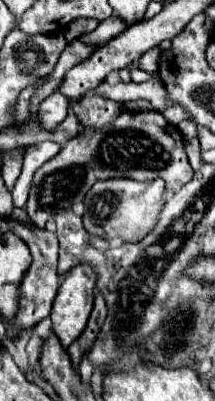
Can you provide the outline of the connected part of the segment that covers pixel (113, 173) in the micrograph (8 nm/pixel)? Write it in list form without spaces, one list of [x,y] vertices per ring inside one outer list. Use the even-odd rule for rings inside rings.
[[[122,111],[112,123],[104,127],[84,127],[82,133],[66,141],[56,157],[46,161],[32,177],[30,197],[26,203],[26,213],[36,227],[44,227],[52,211],[70,209],[70,205],[80,203],[86,191],[98,179],[130,177],[138,181],[164,179],[168,193],[176,193],[192,177],[192,167],[188,165],[184,139],[180,131],[164,121],[156,111],[134,113]]]

